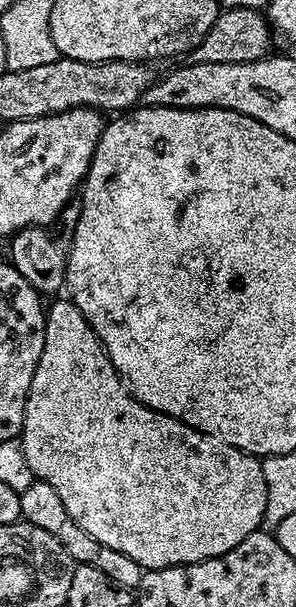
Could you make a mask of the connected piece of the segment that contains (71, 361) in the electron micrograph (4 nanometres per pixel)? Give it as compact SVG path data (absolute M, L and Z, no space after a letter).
M71 300L56 302L47 307L44 316L44 351L38 360L38 368L34 368L34 380L30 380L30 392L24 409L24 429L20 431L20 443L26 452L26 464L30 464L33 479L50 484L54 492L62 499L62 508L78 524L78 528L90 532L98 544L106 544L106 548L114 548L114 552L122 552L130 556L144 570L161 570L167 566L189 566L192 562L205 562L207 558L217 558L230 548L238 548L246 536L257 533L261 529L266 512L266 480L262 480L262 461L257 455L247 454L237 446L231 446L215 438L213 434L203 434L200 430L180 422L177 418L166 416L157 410L151 410L132 395L120 381L114 364L108 359L104 345L90 328L86 316L78 312L76 304Z

